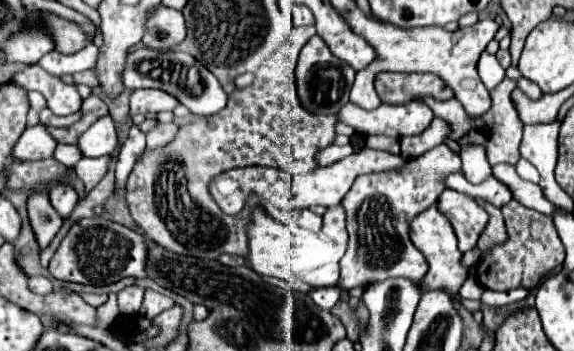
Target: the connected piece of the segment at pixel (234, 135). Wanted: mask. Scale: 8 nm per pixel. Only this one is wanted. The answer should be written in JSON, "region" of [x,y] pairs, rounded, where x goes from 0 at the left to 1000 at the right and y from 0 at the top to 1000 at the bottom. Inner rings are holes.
{"region":[[[530,71],[530,77],[512,77],[509,83],[509,94],[505,94],[505,105],[502,105],[502,117],[481,145],[481,151],[474,151],[453,191],[449,191],[449,214],[446,214],[446,225],[443,225],[443,236],[439,236],[439,248],[432,248],[432,254],[408,254],[408,265],[397,276],[397,299],[394,299],[394,311],[387,311],[383,322],[376,322],[376,328],[366,328],[366,333],[359,333],[359,339],[352,339],[352,345],[345,345],[345,350],[328,350],[328,356],[317,356],[314,368],[310,368],[310,385],[307,385],[307,396],[296,407],[296,413],[289,413],[289,419],[282,419],[282,425],[272,425],[272,430],[254,430],[251,436],[251,453],[244,447],[244,459],[237,464],[237,476],[230,481],[230,493],[226,493],[226,504],[223,504],[223,527],[220,527],[220,573],[223,573],[223,595],[226,595],[226,607],[230,607],[230,618],[233,618],[233,630],[251,652],[251,664],[272,692],[272,698],[282,698],[286,709],[293,709],[293,715],[300,715],[300,721],[310,721],[310,726],[331,726],[331,732],[341,732],[341,738],[380,738],[383,726],[390,726],[390,721],[397,721],[397,726],[418,726],[418,732],[429,732],[429,721],[432,721],[432,664],[429,664],[429,647],[436,641],[436,601],[429,601],[429,607],[418,607],[415,618],[401,618],[401,613],[394,613],[394,607],[387,607],[383,595],[380,595],[380,584],[362,561],[362,521],[366,521],[366,510],[373,504],[373,499],[380,499],[380,493],[387,493],[387,487],[394,487],[394,481],[408,481],[408,476],[429,476],[429,470],[463,470],[463,476],[484,476],[484,481],[495,481],[495,487],[502,487],[505,493],[505,504],[509,504],[509,550],[516,556],[516,561],[526,561],[530,573],[523,573],[526,578],[526,598],[509,595],[509,601],[491,601],[486,590],[477,590],[474,578],[467,578],[467,573],[460,573],[458,567],[449,564],[446,556],[436,556],[441,587],[446,581],[453,581],[463,598],[467,613],[474,618],[484,635],[491,635],[491,641],[498,641],[498,647],[509,647],[509,641],[516,641],[516,647],[526,647],[526,652],[537,652],[537,658],[544,658],[544,664],[554,664],[561,652],[561,615],[549,610],[540,595],[545,587],[564,587],[564,584],[547,584],[547,516],[540,516],[540,481],[547,481],[547,476],[563,476],[547,464],[547,442],[551,442],[551,430],[554,425],[561,425],[561,419],[571,419],[575,407],[578,407],[578,396],[582,396],[582,356],[585,356],[585,328],[575,328],[575,333],[547,333],[544,322],[533,322],[533,311],[526,311],[526,299],[523,299],[523,288],[519,288],[519,265],[516,265],[516,219],[512,219],[512,197],[516,197],[516,174],[519,174],[519,151],[523,151],[523,140],[533,128],[533,117],[544,105],[551,94],[551,83],[547,83],[547,71]],[[303,493],[317,493],[321,499],[321,516],[324,516],[324,533],[303,533]]]}

